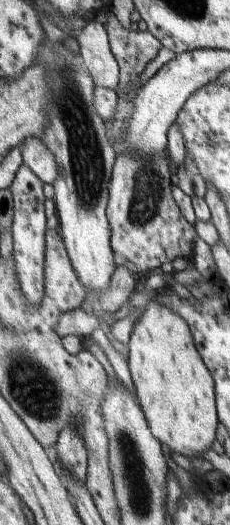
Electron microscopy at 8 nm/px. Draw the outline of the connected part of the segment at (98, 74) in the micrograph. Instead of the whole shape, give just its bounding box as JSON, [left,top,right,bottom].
[76,27,120,93]

